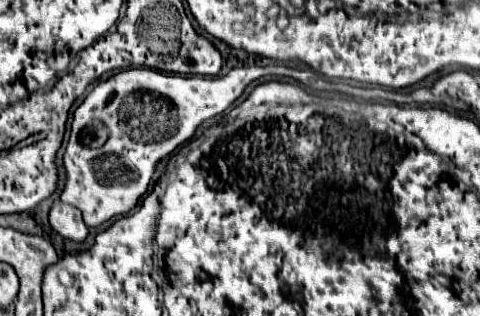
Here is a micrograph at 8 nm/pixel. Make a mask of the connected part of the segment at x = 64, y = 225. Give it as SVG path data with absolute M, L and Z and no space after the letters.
M55 201L49 213L51 227L65 239L71 239L75 243L83 243L89 235L87 225L83 223L81 211L73 209L71 205L65 205L61 201Z

